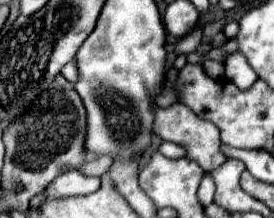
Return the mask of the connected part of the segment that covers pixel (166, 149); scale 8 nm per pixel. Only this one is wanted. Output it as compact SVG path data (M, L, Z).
M161 142L159 152L161 152L163 156L167 156L167 158L181 158L181 156L185 154L183 148L181 148L179 144L173 144L173 142Z

